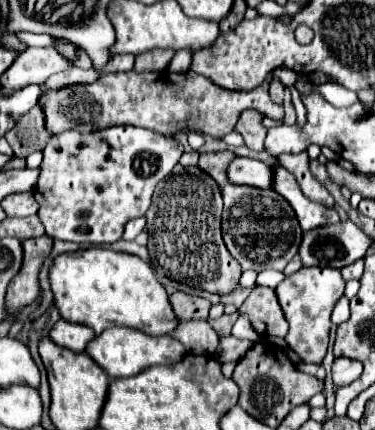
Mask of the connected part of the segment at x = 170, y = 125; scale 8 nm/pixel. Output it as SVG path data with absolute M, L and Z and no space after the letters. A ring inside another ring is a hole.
M114 72L98 78L92 84L72 84L56 92L42 90L38 102L44 112L44 126L50 134L60 134L72 128L76 128L76 132L96 132L96 128L132 124L164 136L174 136L184 128L190 128L220 140L234 130L240 112L246 108L258 110L272 120L284 118L284 108L268 98L268 84L270 74L264 84L252 92L228 92L194 72Z

